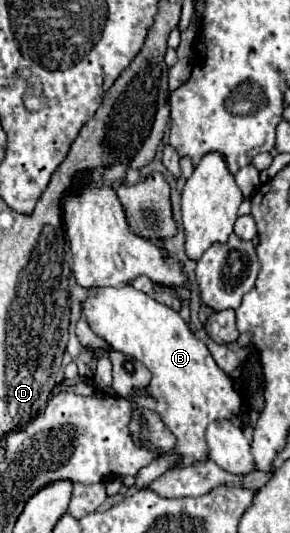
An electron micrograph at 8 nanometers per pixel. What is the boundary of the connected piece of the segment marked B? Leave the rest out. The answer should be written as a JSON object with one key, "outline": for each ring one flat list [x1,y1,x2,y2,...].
{"outline":[[124,284,120,288,88,288,88,292,90,296,82,302,82,318,88,322,92,332,104,338,116,350,128,352,152,372,152,382,146,388,148,398,144,398,144,394,130,398,136,404,130,432,138,436,140,414,144,408,152,408,178,438,172,450,182,454,182,462,178,466,204,460,208,456,208,446,204,440,206,426,212,420,232,418,232,414,240,412,242,406,242,400,228,374,216,368,206,344,192,334,176,310,156,302,148,294,136,290,132,284]]}

